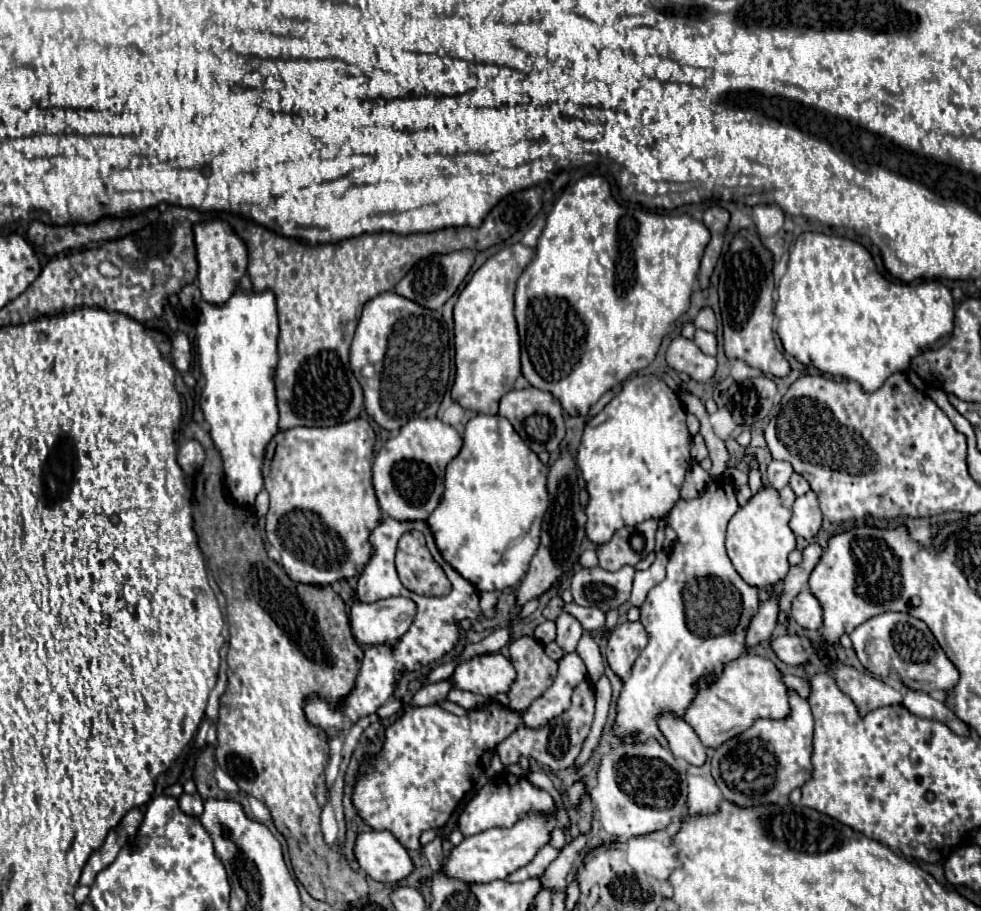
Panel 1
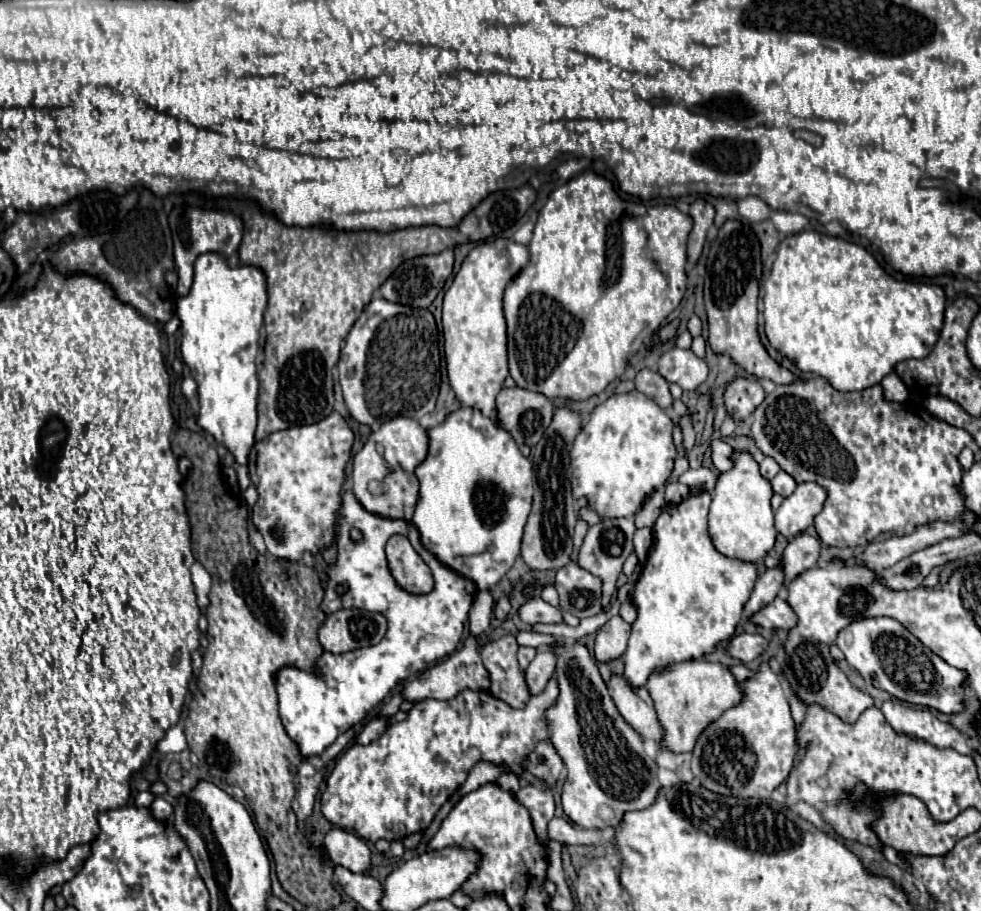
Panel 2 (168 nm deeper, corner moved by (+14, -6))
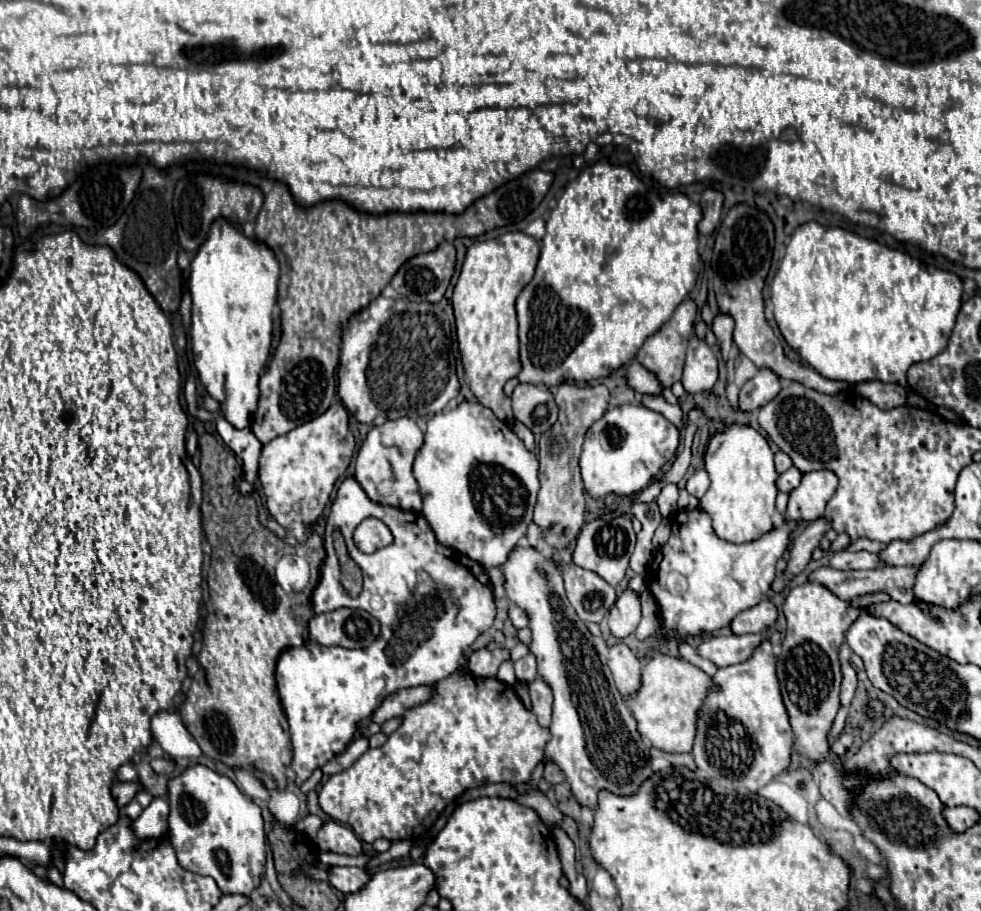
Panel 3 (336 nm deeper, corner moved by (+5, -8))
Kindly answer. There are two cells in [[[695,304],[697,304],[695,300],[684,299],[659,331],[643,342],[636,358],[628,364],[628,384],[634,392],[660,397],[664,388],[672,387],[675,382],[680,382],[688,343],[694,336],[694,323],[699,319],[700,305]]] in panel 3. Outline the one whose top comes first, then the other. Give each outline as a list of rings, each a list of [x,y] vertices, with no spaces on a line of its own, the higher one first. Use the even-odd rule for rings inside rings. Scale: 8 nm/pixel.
[[[684,299],[659,331],[643,342],[643,346],[636,355],[635,359],[643,365],[644,369],[655,373],[664,388],[672,387],[682,378],[688,343],[690,338],[694,336],[694,323],[699,319],[700,305],[695,304],[697,304],[695,300]]]
[[[636,359],[628,364],[628,384],[634,392],[642,395],[660,397],[664,390],[664,386],[660,384],[655,373],[644,369],[643,365]]]

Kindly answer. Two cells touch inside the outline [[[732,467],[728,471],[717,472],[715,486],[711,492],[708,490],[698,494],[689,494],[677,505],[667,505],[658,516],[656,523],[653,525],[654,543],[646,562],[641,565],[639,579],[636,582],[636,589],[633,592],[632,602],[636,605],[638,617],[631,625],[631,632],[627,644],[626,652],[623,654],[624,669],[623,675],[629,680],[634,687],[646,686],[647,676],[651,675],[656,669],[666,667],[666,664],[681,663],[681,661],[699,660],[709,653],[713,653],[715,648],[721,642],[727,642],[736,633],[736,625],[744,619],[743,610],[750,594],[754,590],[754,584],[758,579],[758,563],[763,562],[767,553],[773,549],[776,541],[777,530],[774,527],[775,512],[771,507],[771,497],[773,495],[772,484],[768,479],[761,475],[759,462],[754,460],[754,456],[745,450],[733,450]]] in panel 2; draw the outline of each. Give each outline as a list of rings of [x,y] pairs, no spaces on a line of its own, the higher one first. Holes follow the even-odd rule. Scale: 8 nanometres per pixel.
[[[733,450],[731,458],[732,467],[728,471],[717,472],[715,486],[711,490],[708,533],[722,555],[758,564],[773,549],[777,538],[775,512],[771,507],[772,484],[761,475],[759,462],[748,451]]]
[[[711,492],[689,494],[677,505],[667,505],[653,525],[654,543],[646,562],[641,565],[632,602],[638,617],[631,625],[626,652],[623,654],[623,675],[634,687],[646,686],[647,676],[666,664],[699,660],[713,653],[721,642],[736,633],[736,625],[744,619],[743,610],[758,579],[758,564],[726,557],[714,547],[707,529]]]

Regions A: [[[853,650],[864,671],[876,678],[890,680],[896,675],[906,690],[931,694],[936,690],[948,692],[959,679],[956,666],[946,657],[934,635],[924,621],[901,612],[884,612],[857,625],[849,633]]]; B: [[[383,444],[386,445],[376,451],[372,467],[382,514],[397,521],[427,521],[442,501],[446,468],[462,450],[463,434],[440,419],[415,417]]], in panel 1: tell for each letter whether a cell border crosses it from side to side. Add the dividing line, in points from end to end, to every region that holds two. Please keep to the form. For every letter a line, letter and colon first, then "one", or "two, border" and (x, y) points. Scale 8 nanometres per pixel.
A: one
B: one

